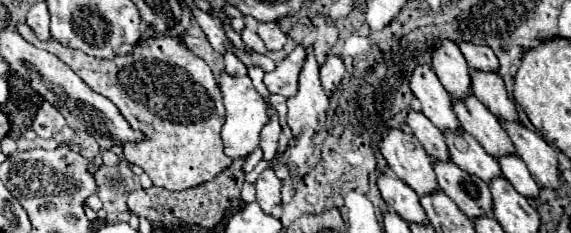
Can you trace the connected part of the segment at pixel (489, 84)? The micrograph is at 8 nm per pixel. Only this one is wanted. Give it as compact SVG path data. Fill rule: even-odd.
M472 71L472 93L474 97L484 103L484 107L494 113L500 121L518 121L518 113L514 103L506 95L504 81L498 73L482 73Z

